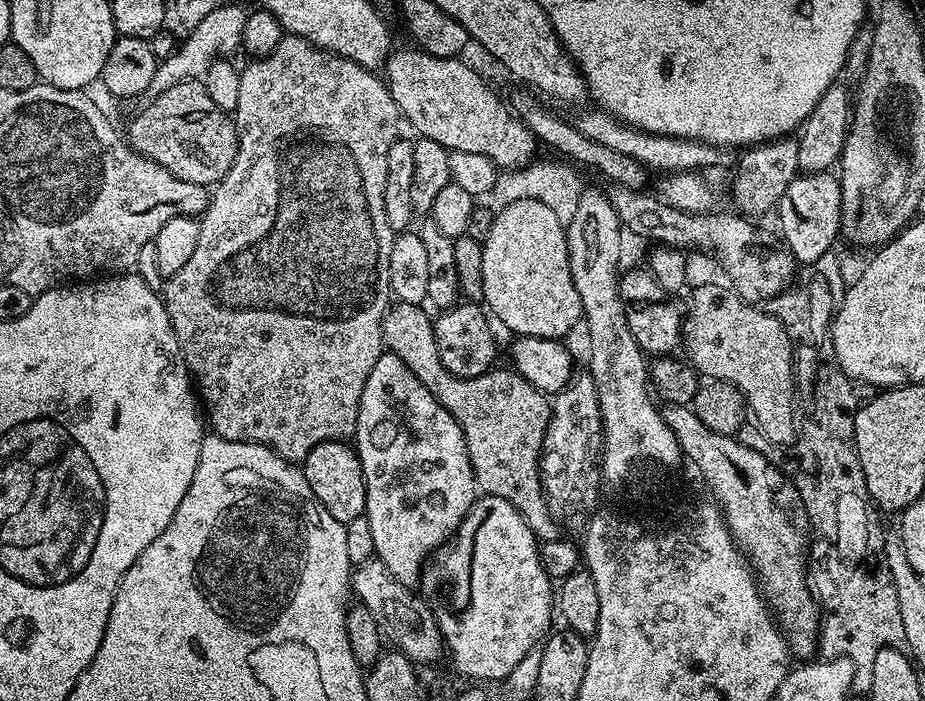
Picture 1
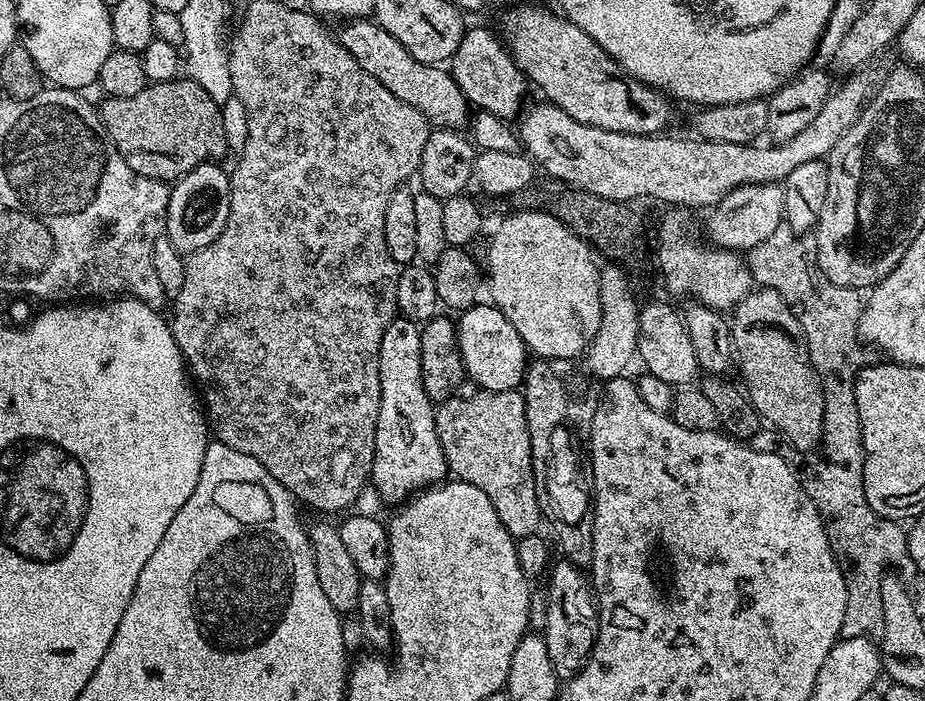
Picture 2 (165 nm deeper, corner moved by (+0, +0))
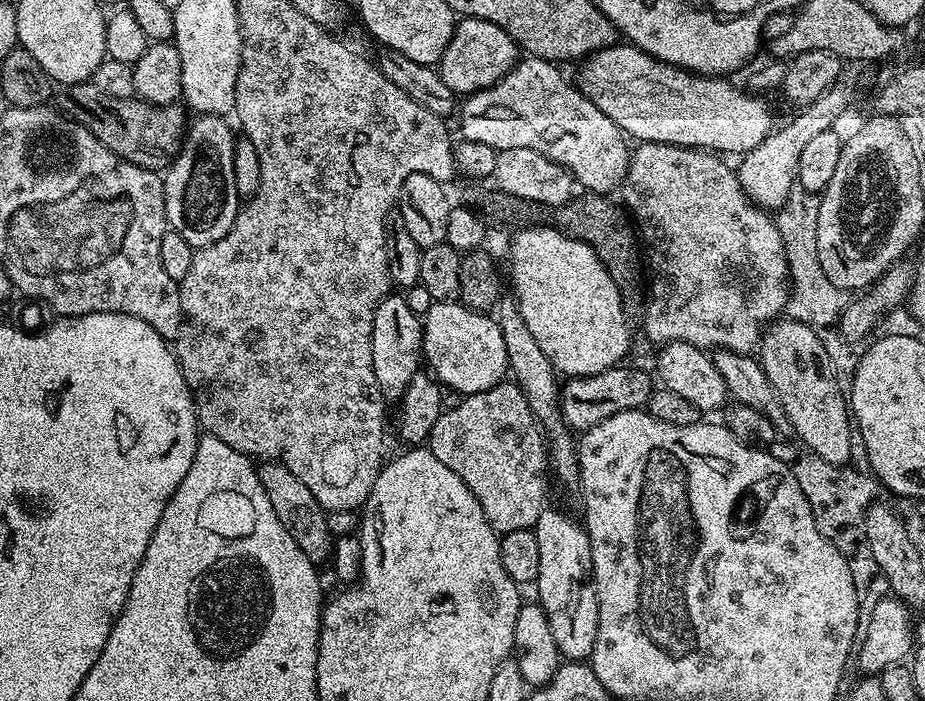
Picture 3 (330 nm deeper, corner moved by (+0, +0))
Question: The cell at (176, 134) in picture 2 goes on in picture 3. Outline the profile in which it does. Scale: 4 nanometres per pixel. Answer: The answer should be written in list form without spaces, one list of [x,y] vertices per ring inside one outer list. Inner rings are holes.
[[[91,82],[70,84],[61,92],[64,93],[60,96],[59,107],[83,128],[90,129],[98,142],[102,142],[111,152],[117,152],[126,162],[134,162],[134,166],[143,168],[164,170],[180,153],[186,119],[185,109],[179,103],[148,104],[139,98],[110,98],[110,94],[102,94],[102,90],[98,90],[98,86]]]

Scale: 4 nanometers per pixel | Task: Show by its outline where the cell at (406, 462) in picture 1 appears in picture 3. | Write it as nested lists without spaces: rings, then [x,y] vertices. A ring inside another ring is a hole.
[[[389,294],[378,306],[374,314],[372,331],[372,349],[374,350],[374,378],[382,390],[385,401],[396,402],[404,395],[406,386],[414,374],[422,368],[422,349],[424,346],[424,329],[422,320],[414,310],[410,310],[405,297]]]

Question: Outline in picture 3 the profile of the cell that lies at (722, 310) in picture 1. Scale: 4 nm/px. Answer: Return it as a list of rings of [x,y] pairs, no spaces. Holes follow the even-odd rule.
[[[777,319],[760,337],[758,359],[776,391],[791,431],[796,431],[803,447],[826,462],[847,465],[852,459],[854,420],[845,389],[844,392],[840,389],[840,380],[832,369],[833,357],[824,348],[822,336],[800,320]]]

